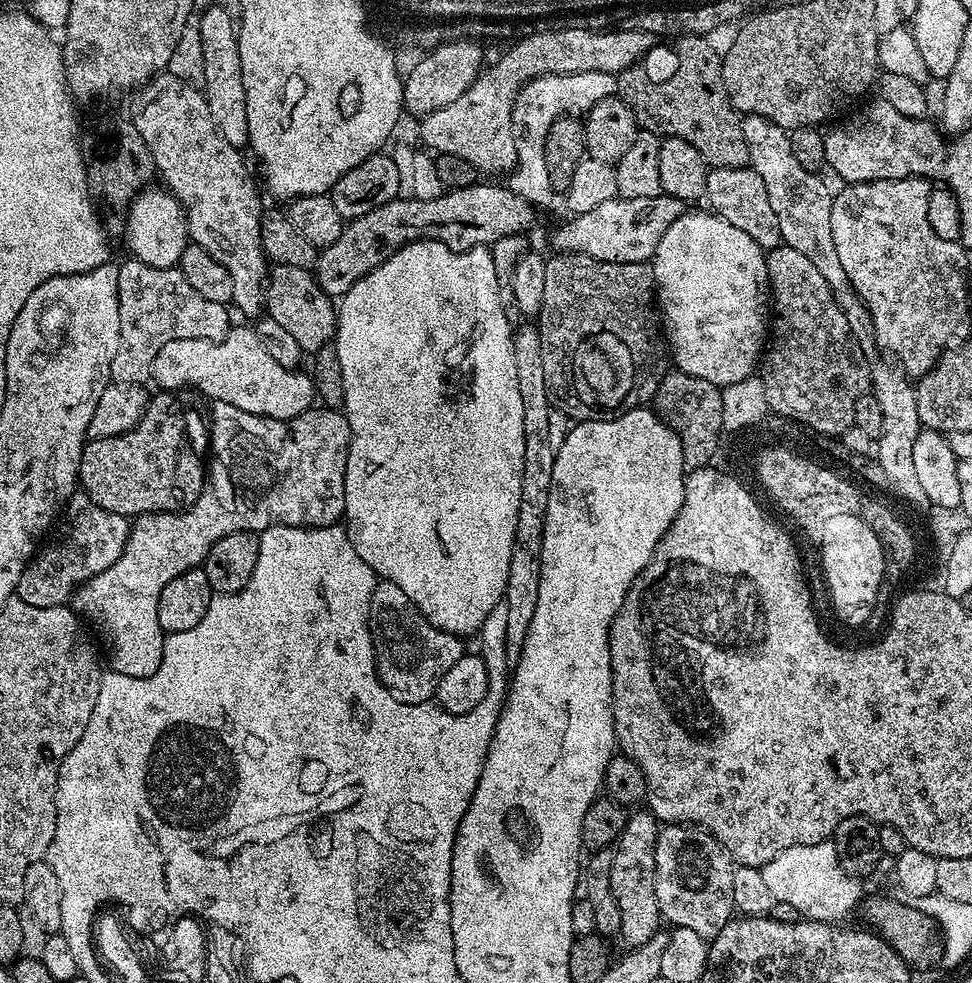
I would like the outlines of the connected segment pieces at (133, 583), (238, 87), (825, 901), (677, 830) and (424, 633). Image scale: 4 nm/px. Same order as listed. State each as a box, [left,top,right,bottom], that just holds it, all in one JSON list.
[[74,400,350,678],[200,4,248,149],[760,839,862,922],[654,824,734,938],[368,579,466,704]]

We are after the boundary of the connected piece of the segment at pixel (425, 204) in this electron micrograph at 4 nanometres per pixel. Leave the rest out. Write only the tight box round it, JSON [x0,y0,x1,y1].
[314,182,534,298]

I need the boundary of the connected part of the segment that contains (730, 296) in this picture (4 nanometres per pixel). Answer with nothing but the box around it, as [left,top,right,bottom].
[650,210,770,386]

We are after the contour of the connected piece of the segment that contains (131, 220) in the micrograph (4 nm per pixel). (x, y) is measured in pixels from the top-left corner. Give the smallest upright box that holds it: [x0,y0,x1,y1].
[126,186,189,268]

